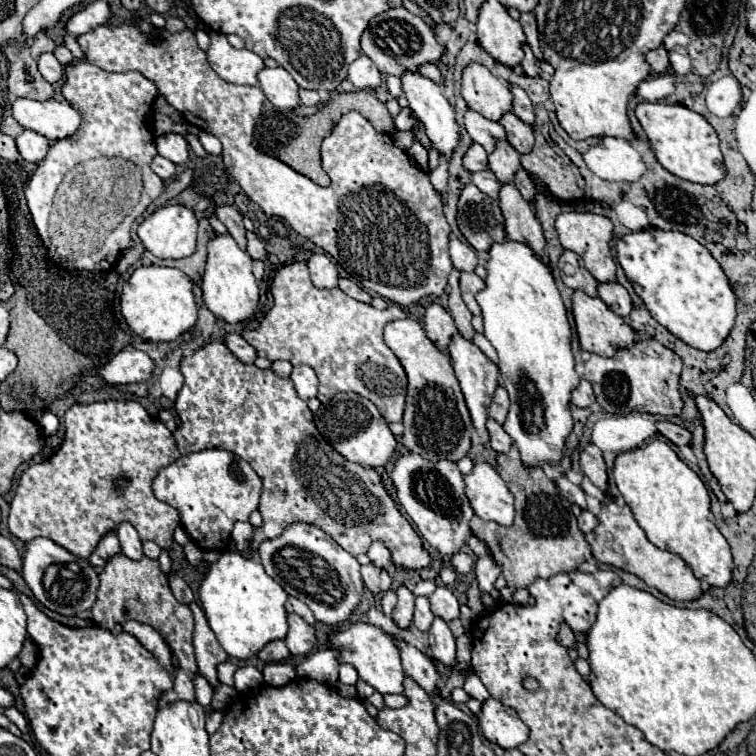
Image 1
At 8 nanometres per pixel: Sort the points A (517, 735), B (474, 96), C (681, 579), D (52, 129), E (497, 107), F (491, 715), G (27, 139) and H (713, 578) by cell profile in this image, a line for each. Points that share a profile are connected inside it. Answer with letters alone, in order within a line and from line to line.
A F
B E
C
D
G
H

